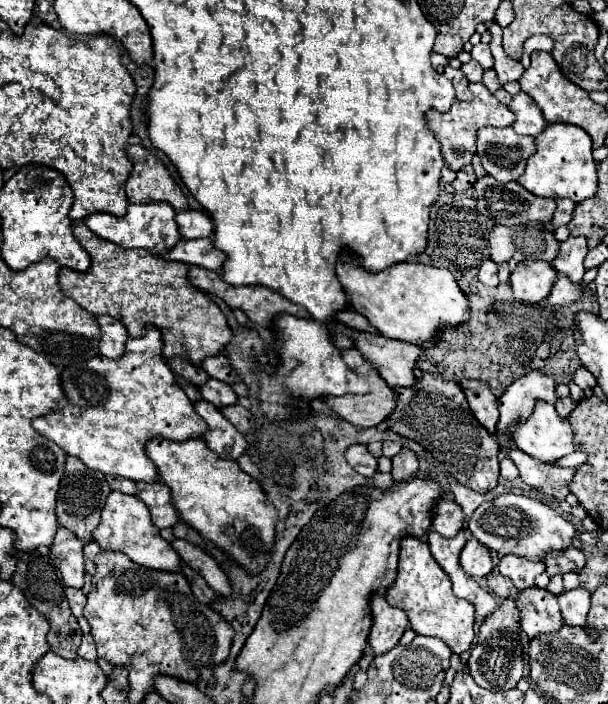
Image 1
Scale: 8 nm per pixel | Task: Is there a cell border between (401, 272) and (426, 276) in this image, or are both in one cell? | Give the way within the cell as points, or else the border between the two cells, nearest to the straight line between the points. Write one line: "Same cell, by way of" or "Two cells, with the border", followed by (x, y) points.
Same cell, by way of (414, 277)

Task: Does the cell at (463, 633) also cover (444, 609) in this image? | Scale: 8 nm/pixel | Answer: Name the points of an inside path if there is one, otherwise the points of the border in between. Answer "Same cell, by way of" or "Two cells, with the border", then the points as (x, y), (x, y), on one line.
Same cell, by way of (455, 620)

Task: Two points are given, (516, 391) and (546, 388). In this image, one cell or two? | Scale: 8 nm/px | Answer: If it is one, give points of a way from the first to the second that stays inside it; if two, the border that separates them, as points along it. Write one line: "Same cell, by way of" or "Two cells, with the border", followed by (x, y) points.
Same cell, by way of (531, 386)

